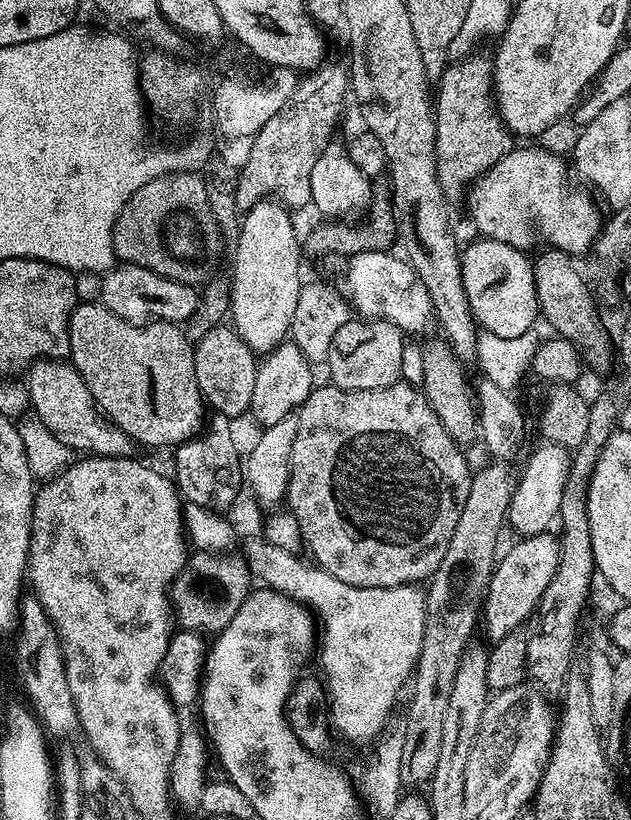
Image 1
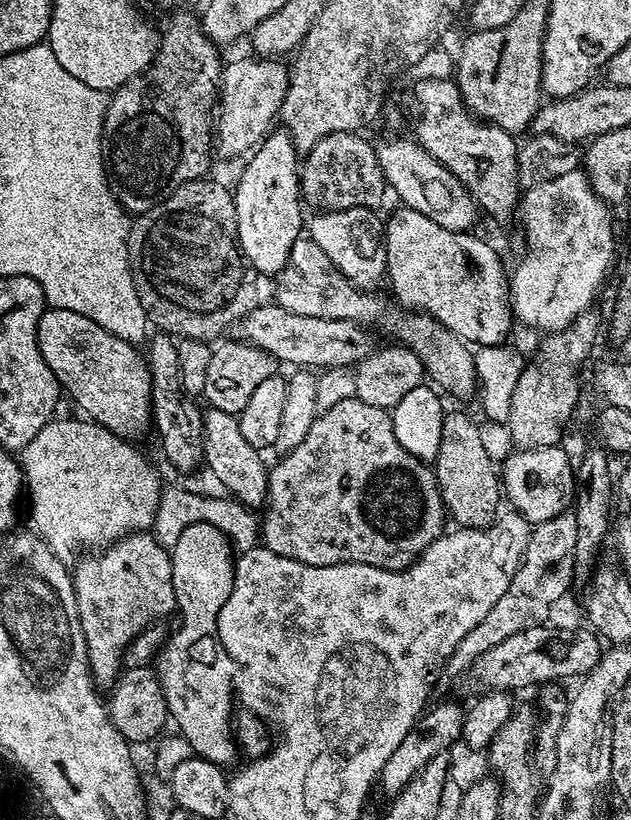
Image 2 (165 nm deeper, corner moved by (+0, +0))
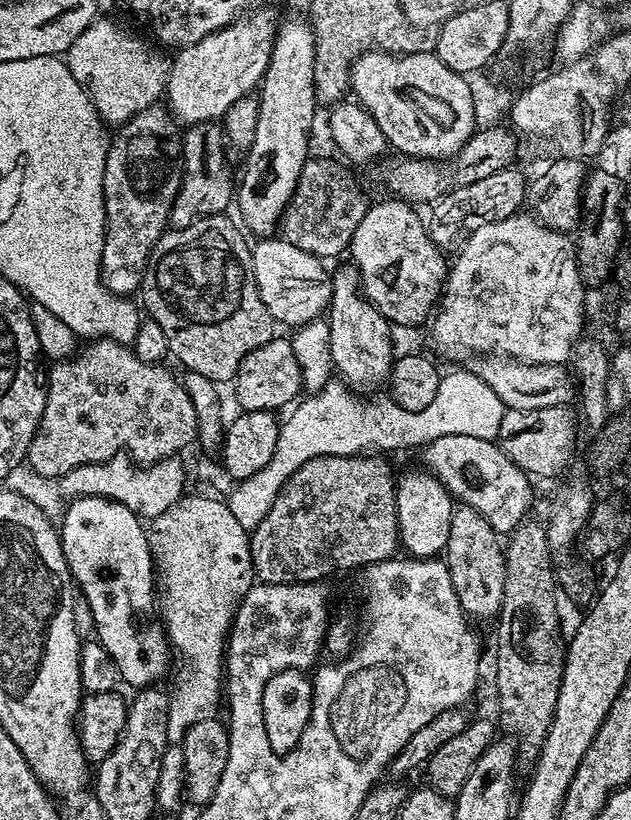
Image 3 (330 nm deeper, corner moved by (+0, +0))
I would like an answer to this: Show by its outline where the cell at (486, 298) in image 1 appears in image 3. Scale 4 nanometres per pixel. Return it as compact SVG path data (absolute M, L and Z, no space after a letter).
M399 198L387 199L369 205L362 222L353 234L348 254L352 256L351 263L360 276L361 292L389 323L398 328L416 326L423 321L425 323L439 303L444 281L447 279L448 262L441 255L443 253L439 246L431 240L423 217L421 220L413 205Z

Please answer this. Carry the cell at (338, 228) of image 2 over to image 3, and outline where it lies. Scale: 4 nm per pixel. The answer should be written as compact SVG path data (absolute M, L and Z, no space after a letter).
M355 267L331 273L332 303L326 313L330 326L330 354L333 369L349 388L361 393L372 392L389 383L394 363L393 325L361 292L360 276Z

